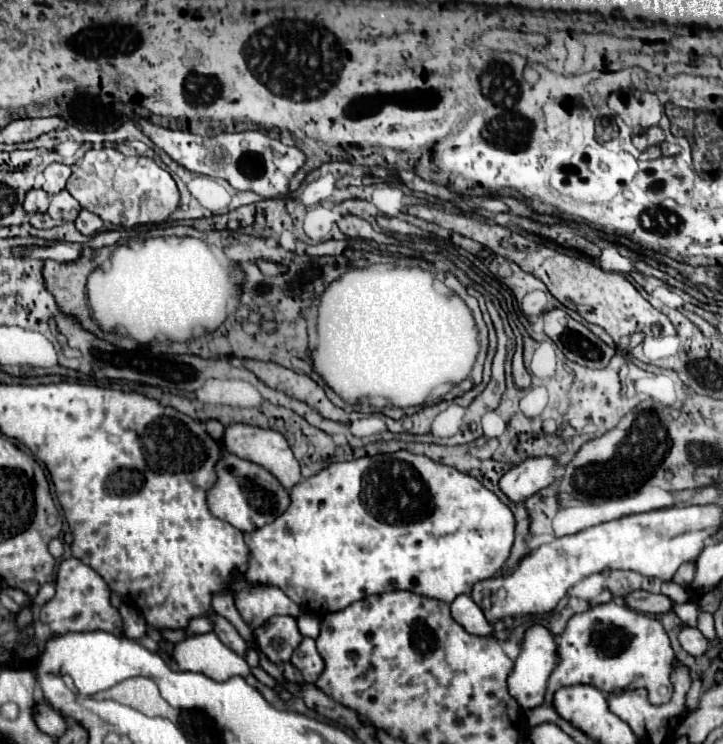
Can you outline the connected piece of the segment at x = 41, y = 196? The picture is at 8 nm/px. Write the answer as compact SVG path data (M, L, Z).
M31 189L31 191L27 193L27 197L25 197L23 207L25 207L25 211L27 211L29 215L33 215L33 213L37 213L37 211L45 213L47 207L49 207L49 201L51 201L51 197L49 197L43 189Z

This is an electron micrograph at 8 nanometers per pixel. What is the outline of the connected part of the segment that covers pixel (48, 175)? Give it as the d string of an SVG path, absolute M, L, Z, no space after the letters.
M51 163L45 171L45 183L43 183L43 189L49 193L49 195L55 195L59 193L61 189L65 189L65 183L71 175L71 167L69 165L61 165L61 163Z

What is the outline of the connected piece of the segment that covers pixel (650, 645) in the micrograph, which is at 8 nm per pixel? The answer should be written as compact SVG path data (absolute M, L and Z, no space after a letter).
M619 599L605 605L595 605L585 613L577 613L569 619L565 631L559 635L561 663L551 673L547 683L547 701L563 685L593 685L605 695L621 693L625 689L645 687L653 705L667 703L673 695L669 673L677 665L677 657L671 649L667 631L663 625L645 615L625 609Z

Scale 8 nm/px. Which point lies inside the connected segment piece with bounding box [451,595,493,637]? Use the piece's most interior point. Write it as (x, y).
(464, 610)

